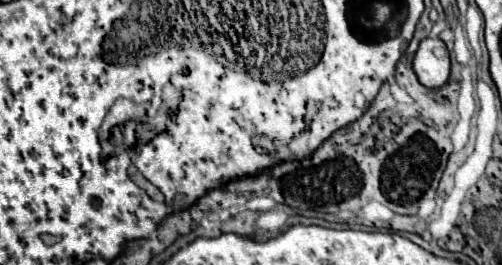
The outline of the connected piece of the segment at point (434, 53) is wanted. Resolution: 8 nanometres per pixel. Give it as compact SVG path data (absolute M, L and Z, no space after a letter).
M424 38L414 56L414 72L426 88L440 88L450 80L450 54L440 38Z

